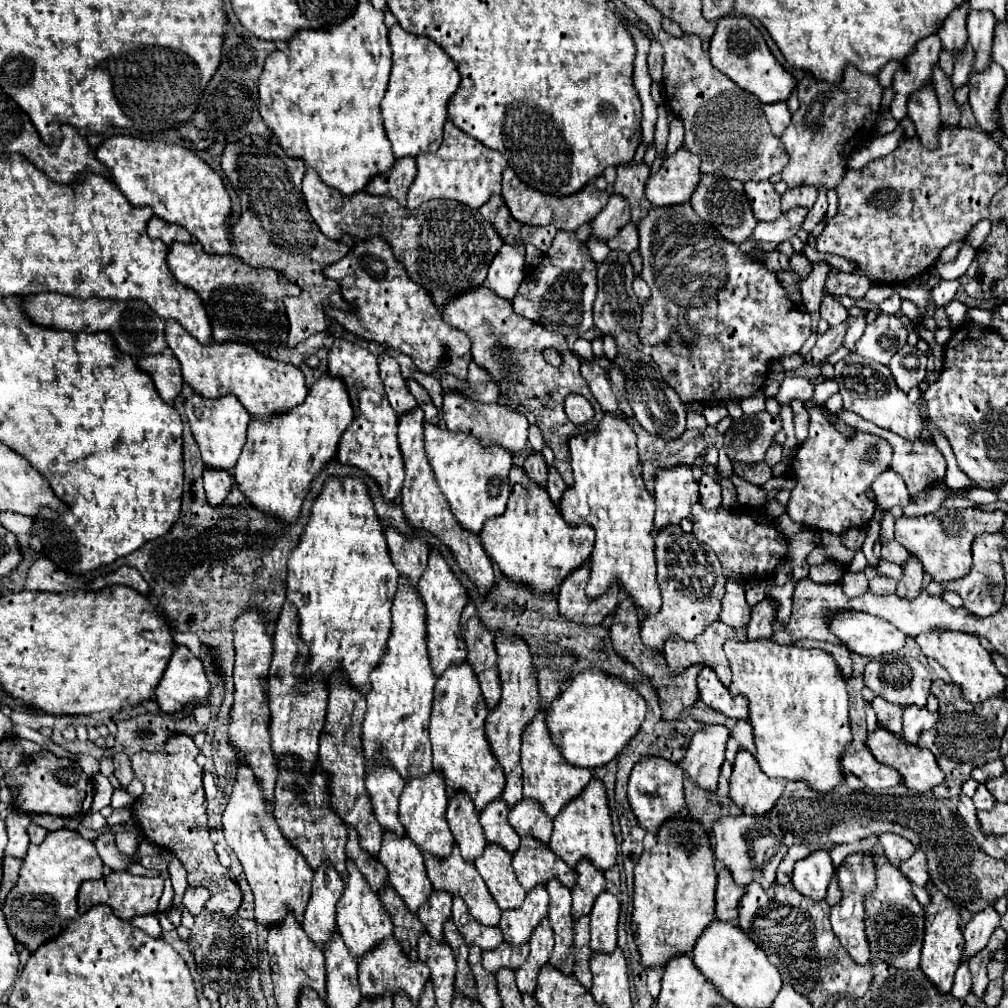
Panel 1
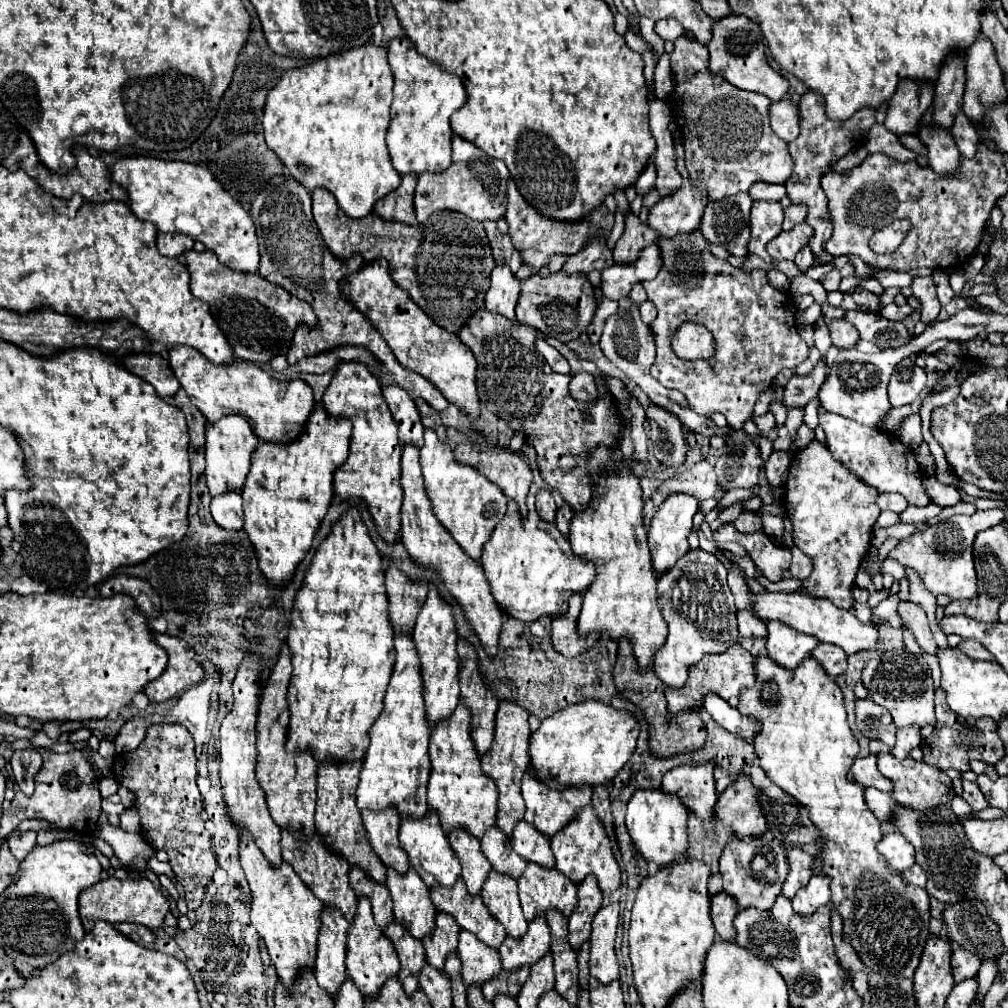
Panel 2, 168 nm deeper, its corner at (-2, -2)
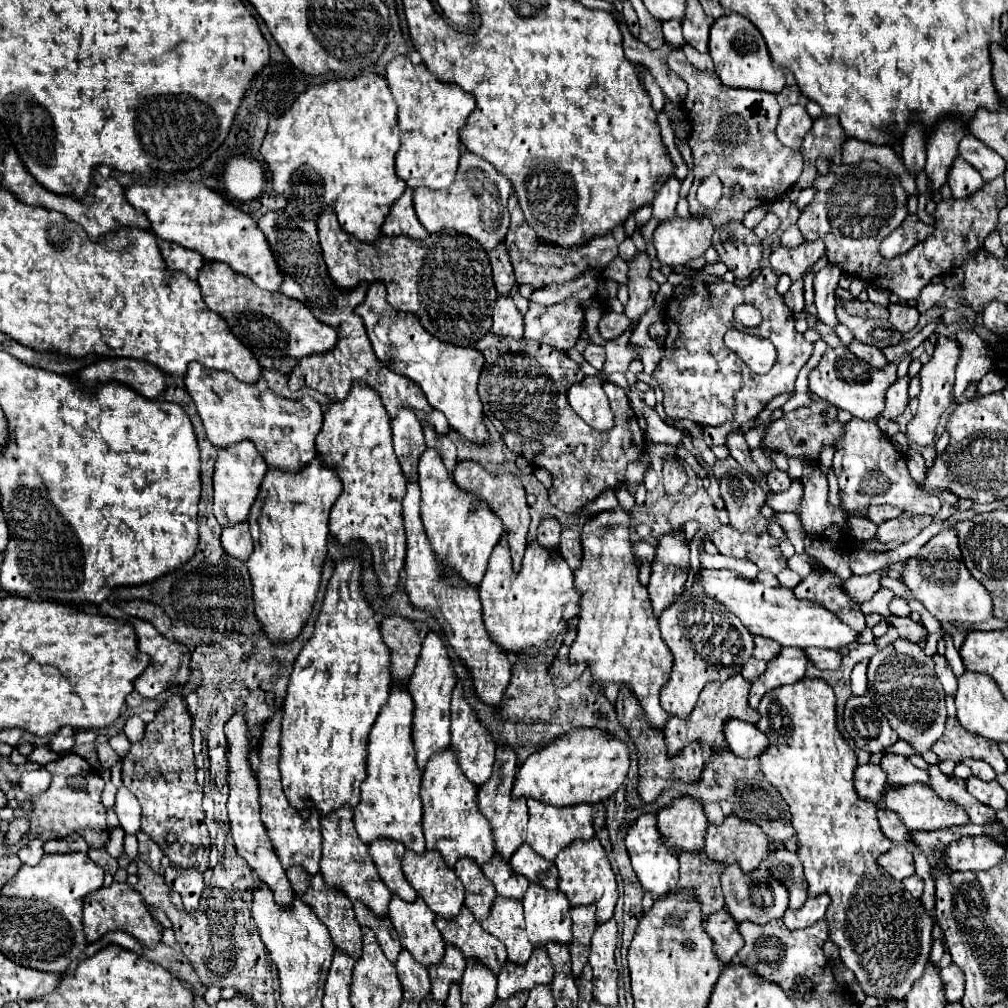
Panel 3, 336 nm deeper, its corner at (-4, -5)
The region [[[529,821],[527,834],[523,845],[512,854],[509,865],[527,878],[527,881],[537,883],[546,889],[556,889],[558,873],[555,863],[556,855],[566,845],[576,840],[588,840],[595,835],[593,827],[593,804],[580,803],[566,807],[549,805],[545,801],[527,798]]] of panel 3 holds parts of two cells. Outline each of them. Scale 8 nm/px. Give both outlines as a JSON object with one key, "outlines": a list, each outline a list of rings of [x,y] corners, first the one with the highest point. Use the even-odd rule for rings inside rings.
{"outlines":[[[[527,798],[529,809],[529,821],[525,842],[532,846],[532,849],[544,857],[544,860],[555,861],[556,855],[566,845],[576,840],[588,840],[595,835],[593,827],[593,804],[580,803],[566,807],[549,805],[545,801]]],[[[527,842],[512,854],[509,865],[529,882],[537,883],[546,889],[557,888],[558,873],[555,863],[544,860]]]]}

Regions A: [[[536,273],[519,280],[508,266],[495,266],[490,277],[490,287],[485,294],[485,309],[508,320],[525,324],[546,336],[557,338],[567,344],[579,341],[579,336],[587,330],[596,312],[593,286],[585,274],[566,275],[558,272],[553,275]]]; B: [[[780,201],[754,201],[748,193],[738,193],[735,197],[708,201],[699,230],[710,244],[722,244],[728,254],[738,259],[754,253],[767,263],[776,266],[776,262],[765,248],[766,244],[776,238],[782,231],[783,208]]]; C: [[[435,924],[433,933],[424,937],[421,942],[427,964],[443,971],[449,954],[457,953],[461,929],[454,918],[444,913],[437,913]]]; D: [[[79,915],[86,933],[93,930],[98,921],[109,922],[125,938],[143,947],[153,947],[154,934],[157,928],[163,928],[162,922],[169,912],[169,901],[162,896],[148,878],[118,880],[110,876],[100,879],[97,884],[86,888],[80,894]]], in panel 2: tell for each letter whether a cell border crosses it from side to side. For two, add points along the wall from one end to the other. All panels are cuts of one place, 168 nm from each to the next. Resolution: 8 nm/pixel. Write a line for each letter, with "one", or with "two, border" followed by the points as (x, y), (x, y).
A: two, border (521, 281), (520, 292), (514, 308), (515, 320)
B: two, border (753, 202), (749, 214), (750, 236), (746, 246), (749, 252)
C: one
D: two, border (114, 925), (117, 922), (130, 922), (144, 925), (153, 930)

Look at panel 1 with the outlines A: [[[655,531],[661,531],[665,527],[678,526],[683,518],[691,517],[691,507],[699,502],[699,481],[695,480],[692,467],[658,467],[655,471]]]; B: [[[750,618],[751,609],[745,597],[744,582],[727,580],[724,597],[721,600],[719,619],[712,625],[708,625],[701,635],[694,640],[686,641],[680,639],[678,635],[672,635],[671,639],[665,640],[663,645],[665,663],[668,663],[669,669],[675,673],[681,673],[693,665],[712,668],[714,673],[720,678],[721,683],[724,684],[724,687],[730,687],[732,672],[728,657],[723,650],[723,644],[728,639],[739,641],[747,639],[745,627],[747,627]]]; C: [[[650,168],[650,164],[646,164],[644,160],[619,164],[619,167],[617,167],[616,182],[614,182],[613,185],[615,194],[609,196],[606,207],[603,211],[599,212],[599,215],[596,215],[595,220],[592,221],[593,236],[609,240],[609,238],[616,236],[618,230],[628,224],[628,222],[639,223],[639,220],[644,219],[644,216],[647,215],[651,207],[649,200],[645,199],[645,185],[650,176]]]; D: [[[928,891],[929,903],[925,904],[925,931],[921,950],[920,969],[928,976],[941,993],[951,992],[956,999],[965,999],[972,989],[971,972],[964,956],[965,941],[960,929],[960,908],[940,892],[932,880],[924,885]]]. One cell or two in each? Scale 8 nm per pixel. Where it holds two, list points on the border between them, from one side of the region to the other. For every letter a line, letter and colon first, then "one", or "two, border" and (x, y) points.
A: one
B: two, border (719, 620), (731, 627), (744, 627)
C: two, border (614, 194), (620, 194), (628, 200), (629, 218), (631, 220)
D: two, border (965, 960), (955, 969), (951, 991)

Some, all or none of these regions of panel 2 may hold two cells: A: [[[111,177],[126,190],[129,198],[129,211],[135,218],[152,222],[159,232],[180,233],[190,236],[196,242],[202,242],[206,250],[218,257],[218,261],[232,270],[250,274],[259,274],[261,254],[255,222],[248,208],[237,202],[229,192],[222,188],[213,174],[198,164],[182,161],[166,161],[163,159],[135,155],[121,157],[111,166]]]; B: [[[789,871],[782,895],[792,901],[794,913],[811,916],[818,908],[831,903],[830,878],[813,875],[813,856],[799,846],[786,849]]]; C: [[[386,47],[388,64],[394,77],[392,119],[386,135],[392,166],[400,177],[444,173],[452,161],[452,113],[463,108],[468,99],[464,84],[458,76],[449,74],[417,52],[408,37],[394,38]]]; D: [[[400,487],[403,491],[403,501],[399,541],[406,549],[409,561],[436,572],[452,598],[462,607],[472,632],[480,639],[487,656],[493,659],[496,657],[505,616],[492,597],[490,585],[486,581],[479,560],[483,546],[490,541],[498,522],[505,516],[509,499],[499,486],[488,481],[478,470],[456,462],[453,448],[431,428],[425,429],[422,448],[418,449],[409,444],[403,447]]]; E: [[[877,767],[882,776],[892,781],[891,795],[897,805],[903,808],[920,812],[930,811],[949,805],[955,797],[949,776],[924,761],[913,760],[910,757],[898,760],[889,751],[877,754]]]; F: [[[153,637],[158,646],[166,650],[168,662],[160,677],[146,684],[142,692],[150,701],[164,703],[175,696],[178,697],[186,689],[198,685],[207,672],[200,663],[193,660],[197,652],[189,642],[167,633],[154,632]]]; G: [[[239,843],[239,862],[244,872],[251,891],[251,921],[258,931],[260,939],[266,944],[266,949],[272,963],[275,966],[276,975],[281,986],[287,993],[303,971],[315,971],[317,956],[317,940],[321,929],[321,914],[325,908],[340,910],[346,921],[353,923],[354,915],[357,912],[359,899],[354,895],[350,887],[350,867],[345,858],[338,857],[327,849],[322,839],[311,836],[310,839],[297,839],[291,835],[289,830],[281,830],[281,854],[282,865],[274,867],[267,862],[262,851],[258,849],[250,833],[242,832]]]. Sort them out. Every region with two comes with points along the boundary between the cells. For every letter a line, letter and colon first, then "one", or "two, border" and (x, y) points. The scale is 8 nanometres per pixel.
A: one
B: two, border (812, 874), (803, 887), (792, 900)
C: one
D: two, border (419, 449), (418, 461), (431, 512), (460, 548), (478, 562)
E: one
F: one
G: two, border (283, 862), (285, 861), (289, 865), (301, 881), (325, 906)

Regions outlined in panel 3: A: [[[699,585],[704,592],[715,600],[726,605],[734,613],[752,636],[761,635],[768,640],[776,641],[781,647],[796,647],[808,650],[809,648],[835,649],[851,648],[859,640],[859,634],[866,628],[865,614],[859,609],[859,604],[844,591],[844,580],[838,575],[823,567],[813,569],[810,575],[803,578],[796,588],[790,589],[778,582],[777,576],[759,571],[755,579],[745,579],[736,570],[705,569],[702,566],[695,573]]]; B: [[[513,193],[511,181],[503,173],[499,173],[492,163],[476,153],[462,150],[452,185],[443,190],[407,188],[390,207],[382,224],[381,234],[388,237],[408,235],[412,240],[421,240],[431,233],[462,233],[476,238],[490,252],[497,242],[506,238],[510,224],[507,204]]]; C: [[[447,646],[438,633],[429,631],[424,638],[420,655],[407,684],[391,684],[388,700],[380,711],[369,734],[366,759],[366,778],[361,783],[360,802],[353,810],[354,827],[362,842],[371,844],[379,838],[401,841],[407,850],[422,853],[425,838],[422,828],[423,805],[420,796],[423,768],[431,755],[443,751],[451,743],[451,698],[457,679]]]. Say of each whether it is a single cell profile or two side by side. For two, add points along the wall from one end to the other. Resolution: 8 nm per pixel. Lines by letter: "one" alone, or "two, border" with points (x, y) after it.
A: two, border (793, 589), (792, 591), (800, 598), (817, 602), (830, 609), (858, 634)
B: two, border (414, 190), (412, 202), (415, 215), (429, 233)
C: two, border (407, 684), (413, 701), (412, 744), (415, 751), (415, 759), (422, 768)

